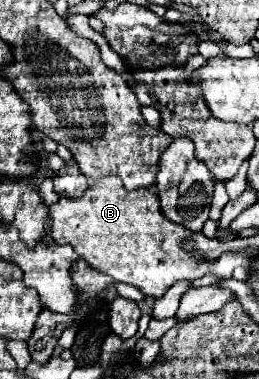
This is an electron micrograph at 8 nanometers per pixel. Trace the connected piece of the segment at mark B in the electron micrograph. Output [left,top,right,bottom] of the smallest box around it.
[49,176,241,298]

